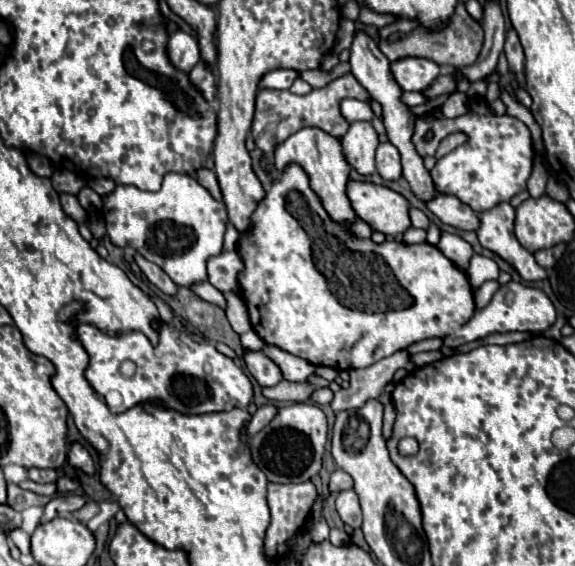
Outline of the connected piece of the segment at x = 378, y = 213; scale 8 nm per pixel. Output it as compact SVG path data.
M348 181L346 195L358 219L372 225L374 231L398 235L410 227L408 201L400 193L368 181Z

